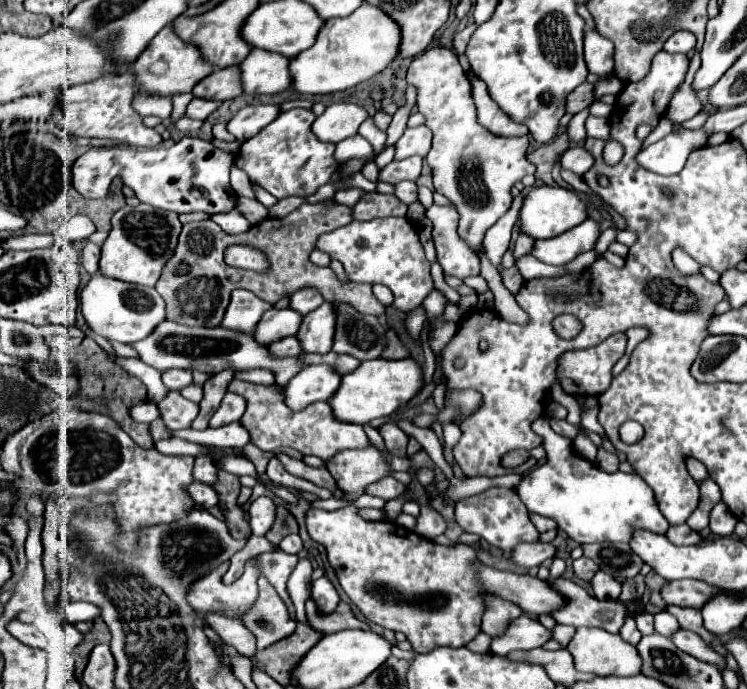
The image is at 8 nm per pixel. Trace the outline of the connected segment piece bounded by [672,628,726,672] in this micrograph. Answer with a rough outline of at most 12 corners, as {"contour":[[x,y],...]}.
{"contour":[[678,630],[674,644],[694,658],[714,664],[720,672],[726,660],[698,634]]}

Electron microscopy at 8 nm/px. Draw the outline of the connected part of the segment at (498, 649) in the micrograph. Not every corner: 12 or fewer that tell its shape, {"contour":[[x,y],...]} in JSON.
{"contour":[[522,614],[492,638],[490,650],[506,656],[548,642],[552,632]]}

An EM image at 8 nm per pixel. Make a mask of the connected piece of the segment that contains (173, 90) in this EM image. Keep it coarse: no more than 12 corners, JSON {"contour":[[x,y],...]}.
{"contour":[[172,24],[134,62],[136,90],[174,96],[214,68]]}

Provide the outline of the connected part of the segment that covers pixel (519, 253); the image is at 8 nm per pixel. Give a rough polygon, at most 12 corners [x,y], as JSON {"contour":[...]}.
{"contour":[[519,234],[514,247],[514,260],[532,250],[534,239]]}

